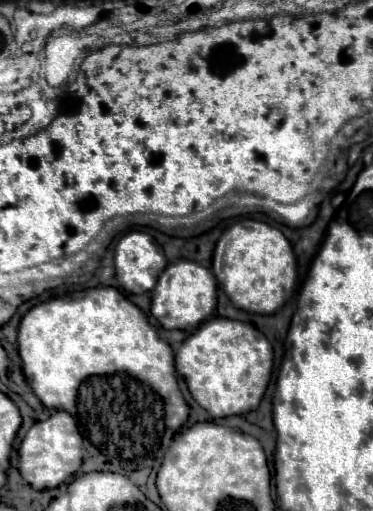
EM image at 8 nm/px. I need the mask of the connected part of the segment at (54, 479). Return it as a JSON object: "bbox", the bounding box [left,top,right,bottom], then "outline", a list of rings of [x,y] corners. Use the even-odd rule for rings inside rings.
{"bbox":[18,411,90,489],"outline":[[[58,411],[46,421],[34,423],[18,449],[20,475],[34,489],[54,489],[60,483],[73,480],[70,477],[76,473],[90,472],[88,455],[82,455],[85,453],[83,441],[84,437],[80,433],[78,421],[66,411]]]}

